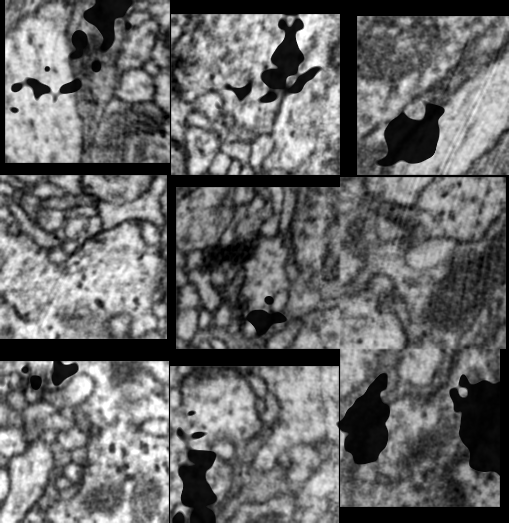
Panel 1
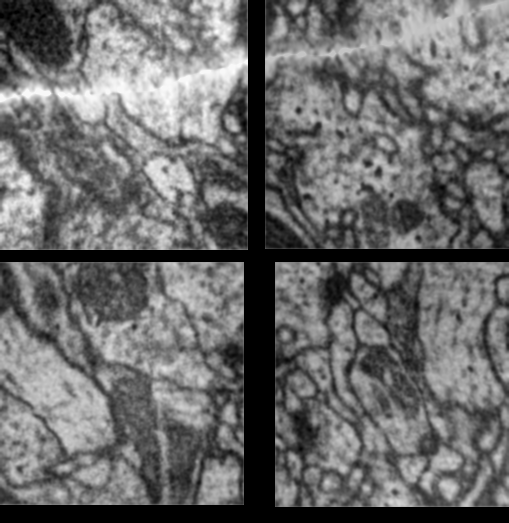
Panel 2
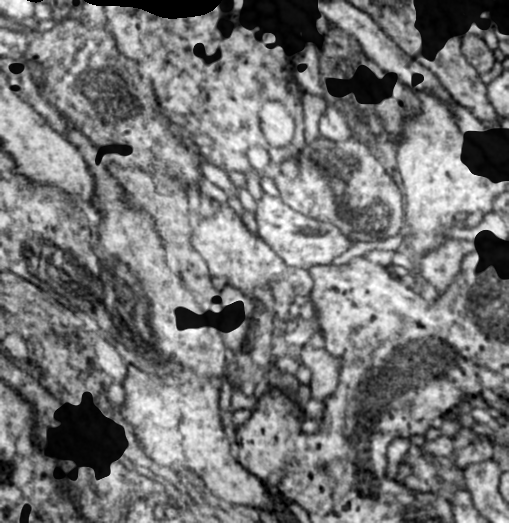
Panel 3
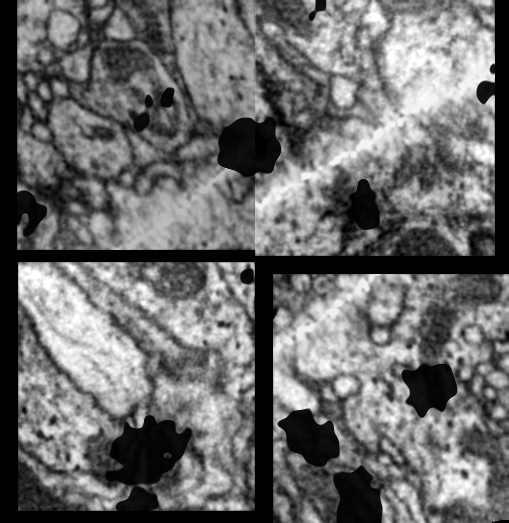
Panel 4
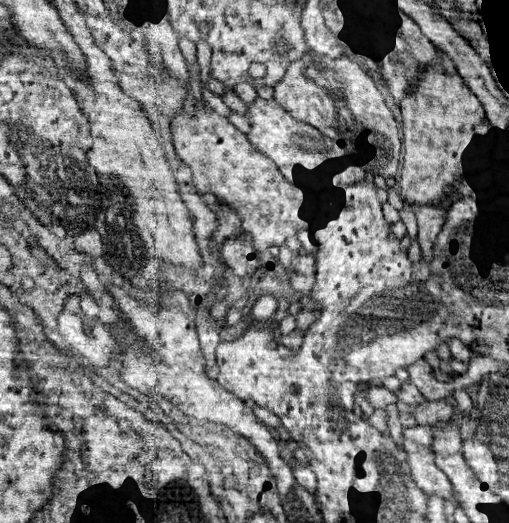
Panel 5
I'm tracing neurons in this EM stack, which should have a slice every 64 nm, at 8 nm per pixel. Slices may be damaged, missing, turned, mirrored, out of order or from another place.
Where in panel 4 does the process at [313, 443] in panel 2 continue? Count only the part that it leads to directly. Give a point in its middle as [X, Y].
[94, 144]

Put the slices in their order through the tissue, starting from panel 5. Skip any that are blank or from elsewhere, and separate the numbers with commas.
5, 3, 4, 1, 2

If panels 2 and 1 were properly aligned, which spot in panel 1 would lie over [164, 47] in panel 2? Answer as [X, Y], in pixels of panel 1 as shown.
[316, 323]

